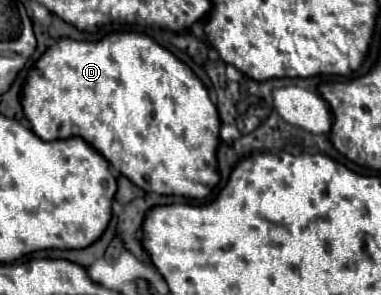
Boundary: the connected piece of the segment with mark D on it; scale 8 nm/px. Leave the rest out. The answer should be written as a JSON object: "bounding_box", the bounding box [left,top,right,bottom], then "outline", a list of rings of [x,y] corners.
{"bounding_box":[23,33,221,199],"outline":[[[111,33],[111,35],[103,37],[101,41],[61,39],[55,47],[49,47],[47,53],[29,71],[29,79],[25,81],[25,87],[23,87],[23,111],[25,111],[25,117],[29,119],[29,123],[33,125],[33,131],[41,139],[53,141],[53,139],[81,137],[99,155],[103,155],[115,171],[119,171],[121,175],[125,175],[129,181],[133,181],[137,187],[141,187],[145,191],[153,191],[153,193],[159,193],[159,195],[181,195],[181,197],[189,197],[189,199],[205,199],[213,191],[209,187],[215,187],[221,181],[221,173],[219,173],[219,167],[217,167],[217,147],[219,147],[221,121],[219,121],[219,113],[217,113],[217,109],[215,109],[215,105],[209,97],[209,91],[205,89],[201,79],[183,61],[179,61],[173,53],[169,53],[167,49],[157,45],[147,35],[141,35],[141,33]]]}

